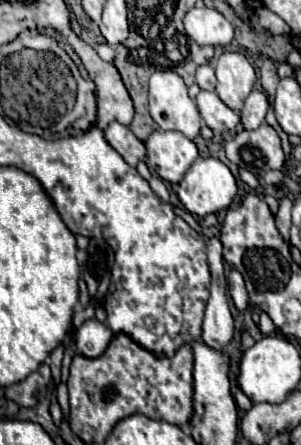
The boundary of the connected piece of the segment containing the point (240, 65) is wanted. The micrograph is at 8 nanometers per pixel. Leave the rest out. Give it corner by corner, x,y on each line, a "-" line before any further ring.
226,51
216,61
216,93
234,111
240,111
244,99
256,85
256,71
242,53

